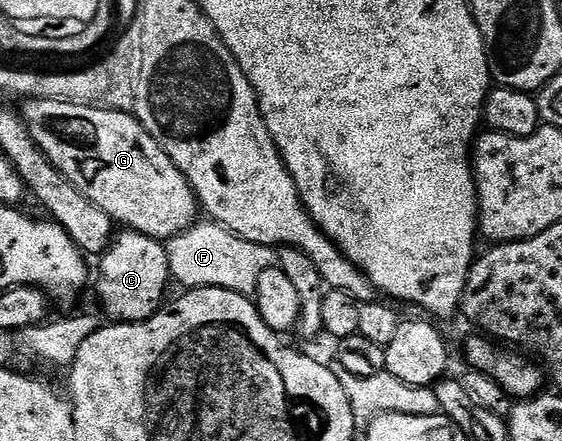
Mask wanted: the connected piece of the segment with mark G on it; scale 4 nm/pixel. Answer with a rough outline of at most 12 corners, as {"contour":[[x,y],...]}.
{"contour":[[26,100],[39,151],[118,226],[198,220],[132,112]]}

